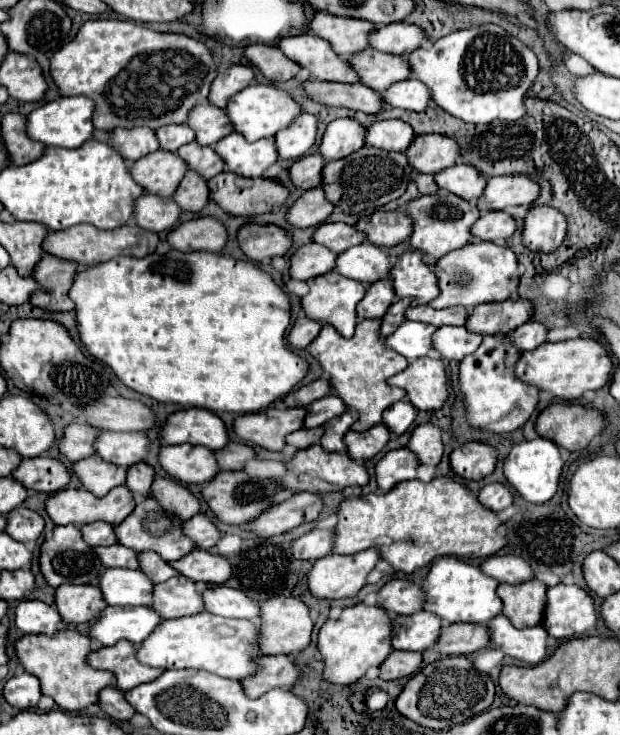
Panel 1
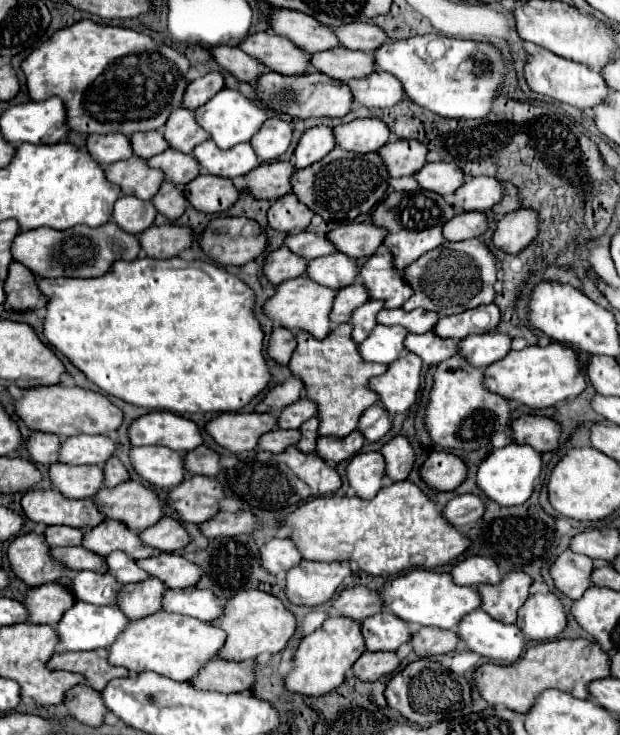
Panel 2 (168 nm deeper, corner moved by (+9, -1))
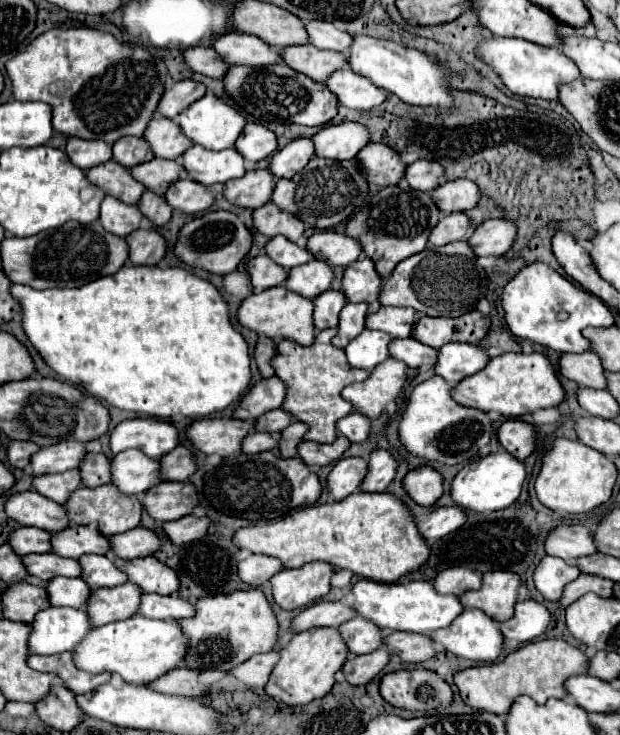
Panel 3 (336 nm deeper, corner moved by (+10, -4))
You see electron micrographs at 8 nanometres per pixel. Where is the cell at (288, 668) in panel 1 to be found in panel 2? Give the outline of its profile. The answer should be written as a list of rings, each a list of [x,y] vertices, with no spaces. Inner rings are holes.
[[[210,660],[190,684],[196,690],[214,690],[214,692],[244,692],[254,682],[254,666],[252,662],[226,662],[226,660]]]

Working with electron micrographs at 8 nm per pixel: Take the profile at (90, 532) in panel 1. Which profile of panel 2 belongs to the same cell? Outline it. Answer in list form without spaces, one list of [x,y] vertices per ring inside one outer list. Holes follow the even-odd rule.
[[[48,526],[42,530],[48,546],[80,546],[82,530],[70,526]]]

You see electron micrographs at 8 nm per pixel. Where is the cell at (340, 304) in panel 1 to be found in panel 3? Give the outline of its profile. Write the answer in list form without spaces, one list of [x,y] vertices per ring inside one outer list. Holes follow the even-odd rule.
[[[279,285],[279,287],[271,287],[263,293],[253,293],[249,295],[239,311],[237,311],[237,319],[243,327],[247,329],[253,329],[261,335],[267,335],[271,339],[279,339],[279,337],[285,337],[285,339],[293,339],[301,345],[311,345],[315,341],[315,327],[313,327],[313,301],[299,295],[299,293],[293,293],[289,291],[287,287]]]

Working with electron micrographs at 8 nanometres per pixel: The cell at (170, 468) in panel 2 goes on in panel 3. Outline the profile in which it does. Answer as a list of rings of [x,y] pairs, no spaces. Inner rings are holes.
[[[127,449],[115,455],[111,461],[113,485],[127,495],[139,495],[149,491],[155,483],[161,481],[161,463],[147,457],[139,449]]]

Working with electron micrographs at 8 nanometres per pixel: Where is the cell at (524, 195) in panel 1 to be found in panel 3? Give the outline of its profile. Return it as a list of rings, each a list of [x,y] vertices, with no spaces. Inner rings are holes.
[[[469,179],[447,181],[445,185],[437,187],[437,191],[433,191],[431,195],[437,201],[437,207],[445,213],[469,211],[469,209],[477,207],[477,203],[481,199],[481,191]]]

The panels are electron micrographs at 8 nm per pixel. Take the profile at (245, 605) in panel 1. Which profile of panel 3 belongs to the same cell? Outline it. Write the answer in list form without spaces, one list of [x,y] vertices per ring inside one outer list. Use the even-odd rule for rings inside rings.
[[[177,593],[175,595],[143,595],[141,597],[141,607],[139,615],[143,617],[153,617],[153,619],[187,619],[195,615],[195,605],[187,599],[181,599]]]

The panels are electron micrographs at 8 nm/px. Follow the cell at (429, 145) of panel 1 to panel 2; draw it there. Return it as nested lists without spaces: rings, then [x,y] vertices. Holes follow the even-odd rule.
[[[394,140],[382,146],[378,152],[382,162],[386,162],[386,170],[390,178],[414,176],[426,164],[426,146],[416,140]]]

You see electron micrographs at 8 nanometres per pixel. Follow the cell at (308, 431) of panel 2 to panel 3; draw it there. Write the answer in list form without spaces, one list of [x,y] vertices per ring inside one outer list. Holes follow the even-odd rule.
[[[293,421],[293,425],[289,425],[289,429],[283,431],[283,437],[279,441],[279,449],[283,457],[297,457],[297,447],[303,441],[303,435],[307,433],[309,425],[301,423],[301,421]]]

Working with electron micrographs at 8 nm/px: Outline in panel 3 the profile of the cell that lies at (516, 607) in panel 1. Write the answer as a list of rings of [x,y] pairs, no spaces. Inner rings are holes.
[[[487,571],[483,575],[483,589],[461,595],[461,603],[465,605],[465,609],[481,609],[489,617],[493,617],[493,621],[503,623],[513,617],[519,585],[521,579],[517,573]]]

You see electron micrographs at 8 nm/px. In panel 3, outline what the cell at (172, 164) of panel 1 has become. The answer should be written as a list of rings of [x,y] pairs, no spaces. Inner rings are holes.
[[[113,159],[89,169],[87,177],[89,181],[105,189],[107,195],[113,195],[129,205],[137,205],[145,191],[145,187],[137,179],[133,179],[131,171]]]

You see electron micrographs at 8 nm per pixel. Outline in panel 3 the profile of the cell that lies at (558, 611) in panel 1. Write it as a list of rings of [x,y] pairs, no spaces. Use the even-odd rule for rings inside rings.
[[[525,599],[515,605],[515,615],[509,621],[499,623],[505,639],[515,639],[521,643],[529,643],[535,637],[541,637],[551,623],[551,613],[545,605],[535,599]]]

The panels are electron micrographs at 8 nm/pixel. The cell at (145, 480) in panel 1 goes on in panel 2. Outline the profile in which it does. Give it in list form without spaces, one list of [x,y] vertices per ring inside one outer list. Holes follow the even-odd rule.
[[[116,456],[108,458],[108,462],[102,466],[102,470],[104,470],[104,486],[106,488],[112,488],[112,486],[116,486],[120,482],[126,482],[130,478],[126,468],[122,466],[122,462]]]

